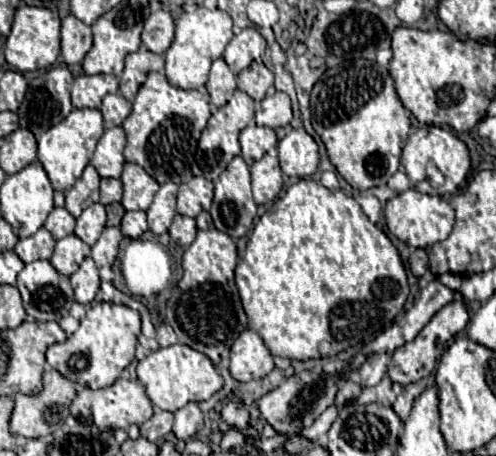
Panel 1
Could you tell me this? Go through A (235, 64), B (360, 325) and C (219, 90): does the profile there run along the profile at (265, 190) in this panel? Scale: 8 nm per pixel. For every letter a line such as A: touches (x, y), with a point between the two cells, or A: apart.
A: apart
B: touches (275, 199)
C: apart

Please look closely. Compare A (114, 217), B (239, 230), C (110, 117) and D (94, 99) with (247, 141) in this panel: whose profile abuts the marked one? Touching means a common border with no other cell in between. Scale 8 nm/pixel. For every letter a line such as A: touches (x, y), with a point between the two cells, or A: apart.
A: apart
B: touches (246, 162)
C: apart
D: apart

